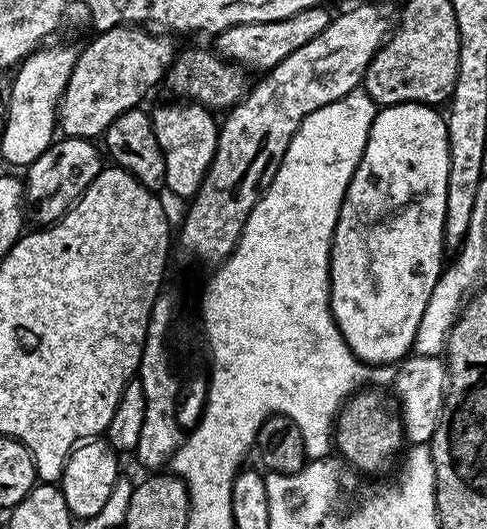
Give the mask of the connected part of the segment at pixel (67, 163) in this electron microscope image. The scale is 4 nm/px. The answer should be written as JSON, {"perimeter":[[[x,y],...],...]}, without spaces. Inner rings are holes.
{"perimeter":[[[62,137],[59,138],[57,141],[50,144],[49,149],[45,151],[44,153],[40,153],[40,157],[36,157],[36,161],[33,163],[31,167],[28,168],[28,170],[25,172],[24,175],[24,203],[25,206],[28,208],[29,214],[30,211],[34,215],[38,215],[39,224],[42,225],[49,225],[52,223],[59,223],[61,219],[65,217],[67,213],[69,213],[71,207],[73,207],[74,203],[79,199],[80,196],[84,193],[84,189],[88,189],[88,185],[91,183],[91,181],[100,174],[100,172],[103,169],[104,166],[104,160],[102,160],[103,152],[100,150],[98,152],[97,142],[88,140],[88,139],[76,139],[73,137]]]}

